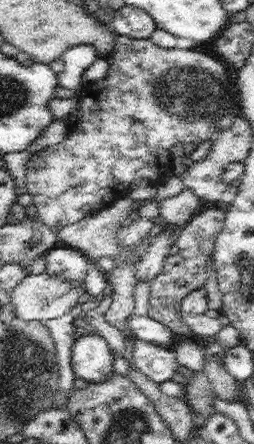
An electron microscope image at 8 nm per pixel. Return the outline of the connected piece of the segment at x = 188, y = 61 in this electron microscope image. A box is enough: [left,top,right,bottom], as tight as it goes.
[28,34,238,231]

